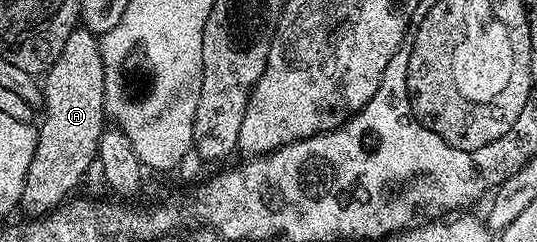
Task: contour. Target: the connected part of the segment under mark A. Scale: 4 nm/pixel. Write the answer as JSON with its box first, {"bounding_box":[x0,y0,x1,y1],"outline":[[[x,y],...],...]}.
{"bounding_box":[18,26,106,218],"outline":[[[77,26],[66,38],[58,62],[43,77],[43,112],[44,125],[38,128],[36,149],[30,158],[30,170],[26,170],[18,205],[28,218],[43,218],[65,203],[97,159],[100,136],[106,127],[104,67],[98,36],[83,26]]]}

